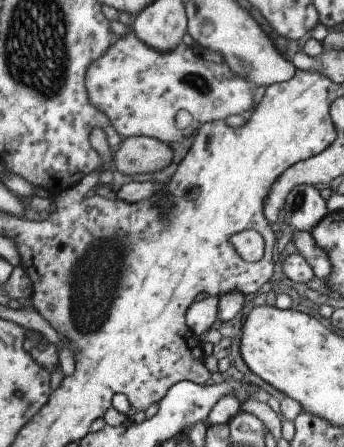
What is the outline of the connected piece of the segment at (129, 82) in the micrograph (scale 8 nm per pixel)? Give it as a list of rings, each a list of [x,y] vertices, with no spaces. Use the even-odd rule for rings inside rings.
[[[132,26],[128,27],[126,34],[118,35],[101,57],[86,67],[84,79],[89,105],[102,111],[122,138],[145,136],[170,145],[182,142],[204,123],[222,121],[230,114],[242,114],[252,106],[252,86],[230,72],[218,54],[202,46],[187,46],[182,41],[170,50],[159,51],[136,38]]]

